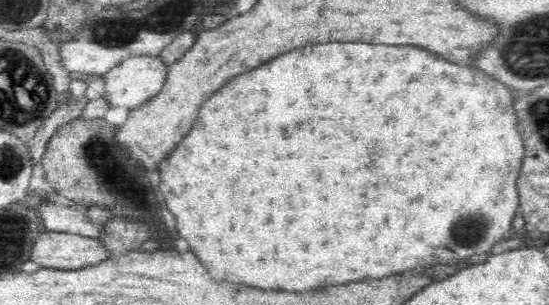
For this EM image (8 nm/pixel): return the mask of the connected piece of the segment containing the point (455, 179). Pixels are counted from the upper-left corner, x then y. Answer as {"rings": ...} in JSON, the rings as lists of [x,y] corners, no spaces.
{"rings":[[[324,43],[318,47],[302,47],[298,51],[290,51],[278,59],[272,59],[270,63],[256,67],[254,71],[246,73],[246,75],[238,75],[238,79],[232,79],[226,87],[222,87],[222,91],[214,93],[200,109],[198,119],[190,131],[190,135],[178,145],[178,151],[174,155],[170,155],[170,159],[166,159],[166,163],[162,163],[160,177],[162,177],[162,193],[168,201],[167,208],[172,211],[172,215],[176,217],[176,229],[180,233],[182,239],[186,239],[192,247],[192,251],[196,255],[200,255],[200,259],[206,263],[206,267],[210,267],[210,271],[214,271],[214,275],[218,277],[228,277],[246,285],[258,285],[258,287],[280,287],[280,289],[302,289],[317,288],[322,285],[336,285],[336,283],[346,283],[346,281],[354,281],[360,277],[383,278],[394,273],[402,274],[412,272],[414,267],[434,267],[434,265],[461,265],[467,257],[472,255],[482,255],[500,243],[502,239],[513,235],[512,221],[516,217],[516,212],[520,207],[519,193],[517,192],[518,179],[521,178],[521,172],[526,160],[526,149],[520,137],[518,130],[518,112],[515,107],[515,99],[512,97],[512,88],[504,83],[500,83],[498,79],[490,77],[486,71],[470,67],[470,65],[460,65],[454,61],[448,61],[440,55],[434,55],[426,49],[420,47],[386,47],[386,45],[366,45],[366,43]]]}

